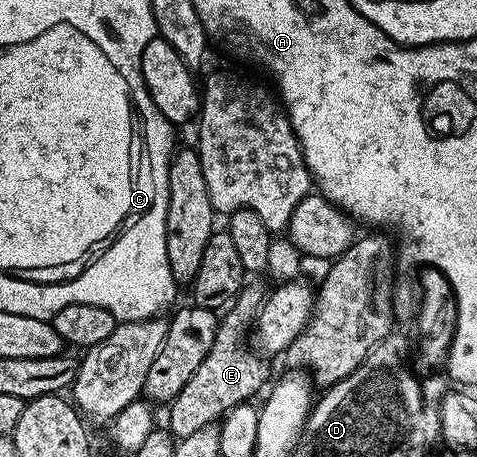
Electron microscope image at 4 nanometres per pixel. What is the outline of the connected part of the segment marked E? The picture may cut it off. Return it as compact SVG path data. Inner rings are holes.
M249 286L239 293L233 305L225 311L227 314L221 315L216 340L212 340L212 348L208 356L204 356L204 364L200 364L200 368L192 372L192 380L188 380L188 384L180 388L174 401L169 403L168 429L175 439L187 438L192 436L192 432L200 432L200 428L215 425L233 406L249 403L253 399L250 397L262 385L267 385L266 377L270 374L269 368L266 367L267 359L259 356L248 345L248 331L255 321L264 294L256 287Z

